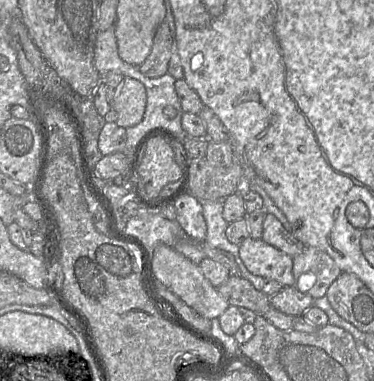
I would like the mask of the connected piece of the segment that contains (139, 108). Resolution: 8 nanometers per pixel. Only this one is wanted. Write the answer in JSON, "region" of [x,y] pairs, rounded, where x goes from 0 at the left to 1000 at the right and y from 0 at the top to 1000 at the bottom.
{"region":[[[334,202],[299,268],[302,318],[332,336],[366,328],[385,307],[390,268],[388,226],[366,207]]]}

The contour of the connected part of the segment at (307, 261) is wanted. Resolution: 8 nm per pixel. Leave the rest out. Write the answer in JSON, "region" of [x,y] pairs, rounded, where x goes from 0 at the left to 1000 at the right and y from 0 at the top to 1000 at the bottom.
{"region":[[[816,646],[805,667],[783,675],[781,706],[786,727],[781,753],[837,785],[869,777],[882,748],[914,717],[896,685],[872,661],[832,646]]]}

